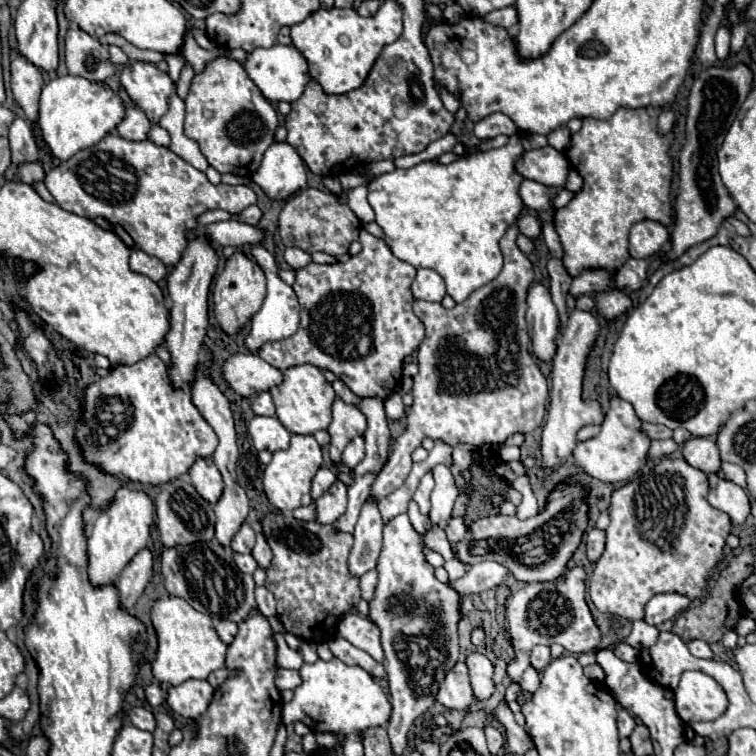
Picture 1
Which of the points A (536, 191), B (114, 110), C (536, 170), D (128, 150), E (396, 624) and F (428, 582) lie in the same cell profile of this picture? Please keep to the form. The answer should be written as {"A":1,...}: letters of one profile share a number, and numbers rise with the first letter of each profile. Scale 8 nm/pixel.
{"A":1,"B":2,"C":3,"D":4,"E":5,"F":5}

